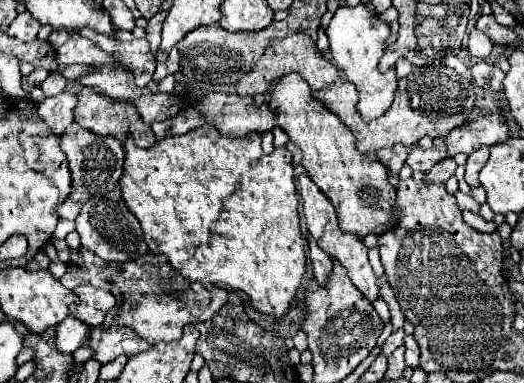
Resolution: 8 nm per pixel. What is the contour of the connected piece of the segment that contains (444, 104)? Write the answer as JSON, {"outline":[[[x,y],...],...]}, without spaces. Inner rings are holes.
{"outline":[[[440,62],[418,66],[406,78],[402,78],[398,82],[398,90],[396,90],[392,106],[378,120],[372,120],[372,122],[364,122],[364,118],[360,118],[356,110],[358,94],[350,82],[342,80],[332,86],[326,86],[324,90],[314,92],[314,98],[320,100],[350,128],[350,132],[356,136],[356,148],[362,154],[368,154],[380,148],[392,148],[394,144],[410,146],[424,136],[430,136],[430,138],[446,136],[450,130],[454,130],[456,126],[468,120],[476,100],[470,96],[474,96],[472,82],[468,78],[462,78],[454,68]]]}

